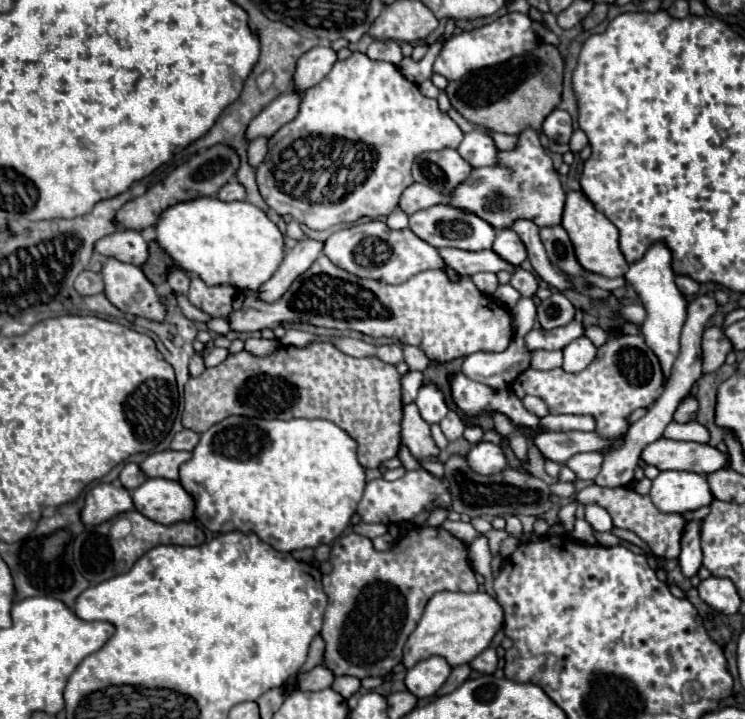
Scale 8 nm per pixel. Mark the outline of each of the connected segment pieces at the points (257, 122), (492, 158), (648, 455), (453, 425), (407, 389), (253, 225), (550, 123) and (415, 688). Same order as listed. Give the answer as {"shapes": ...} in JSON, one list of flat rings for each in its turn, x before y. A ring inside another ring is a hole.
{"shapes":[[[288,91,280,97,276,97,260,115,256,115,248,129,246,129,246,139,254,141,258,137,272,137,292,115,296,115,296,107,300,105,300,95,296,91]],[[474,129,472,133,466,133,462,143,458,145,458,153,464,161,470,165,492,165,496,163,496,145,486,135,484,129]],[[664,437,646,445,640,457,646,465,654,465,660,471,682,469,682,471,694,471,704,475,728,467,728,455,720,453,710,445,672,441]],[[448,411,448,415,440,421,440,427,442,427,442,433,446,435,448,441,456,441,458,437,462,437,466,425,464,421,460,419,460,415,456,411]],[[412,371,402,379,402,403,404,405,414,403,420,385,422,385,422,373,418,373,418,371]],[[216,197,178,203,154,225,156,241,178,267,198,275,206,285,232,285,244,295,258,291,284,261,284,235,268,215,248,203,224,203]],[[554,109,546,119,544,119,544,127,542,131,546,133,546,137,554,143,568,143,570,135,572,135,572,119,566,111,562,109]],[[428,657,420,663,416,663,408,673,406,673,406,687,412,695,416,695,418,699,424,697,432,697,442,683,448,679,452,667,440,659,440,657]]]}

